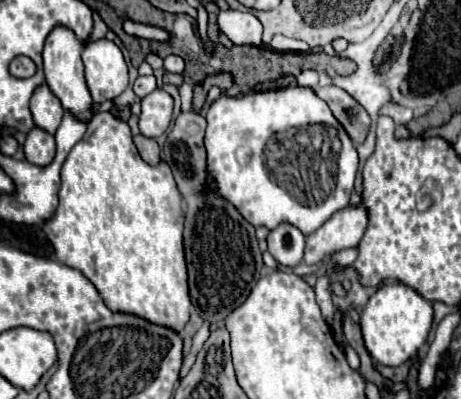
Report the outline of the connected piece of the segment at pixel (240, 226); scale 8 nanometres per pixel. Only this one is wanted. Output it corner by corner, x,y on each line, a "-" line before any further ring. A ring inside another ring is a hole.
194,110
180,112
164,142
164,160
168,162
178,190
188,206
184,248
192,306
206,322
222,324
226,316
246,300
252,286
258,282
262,270
262,254
258,248
254,226
248,224
232,204
220,200
218,196
202,192
206,180
206,152
202,144
204,130
206,118
202,114
-
190,124
196,124
196,130
192,130

